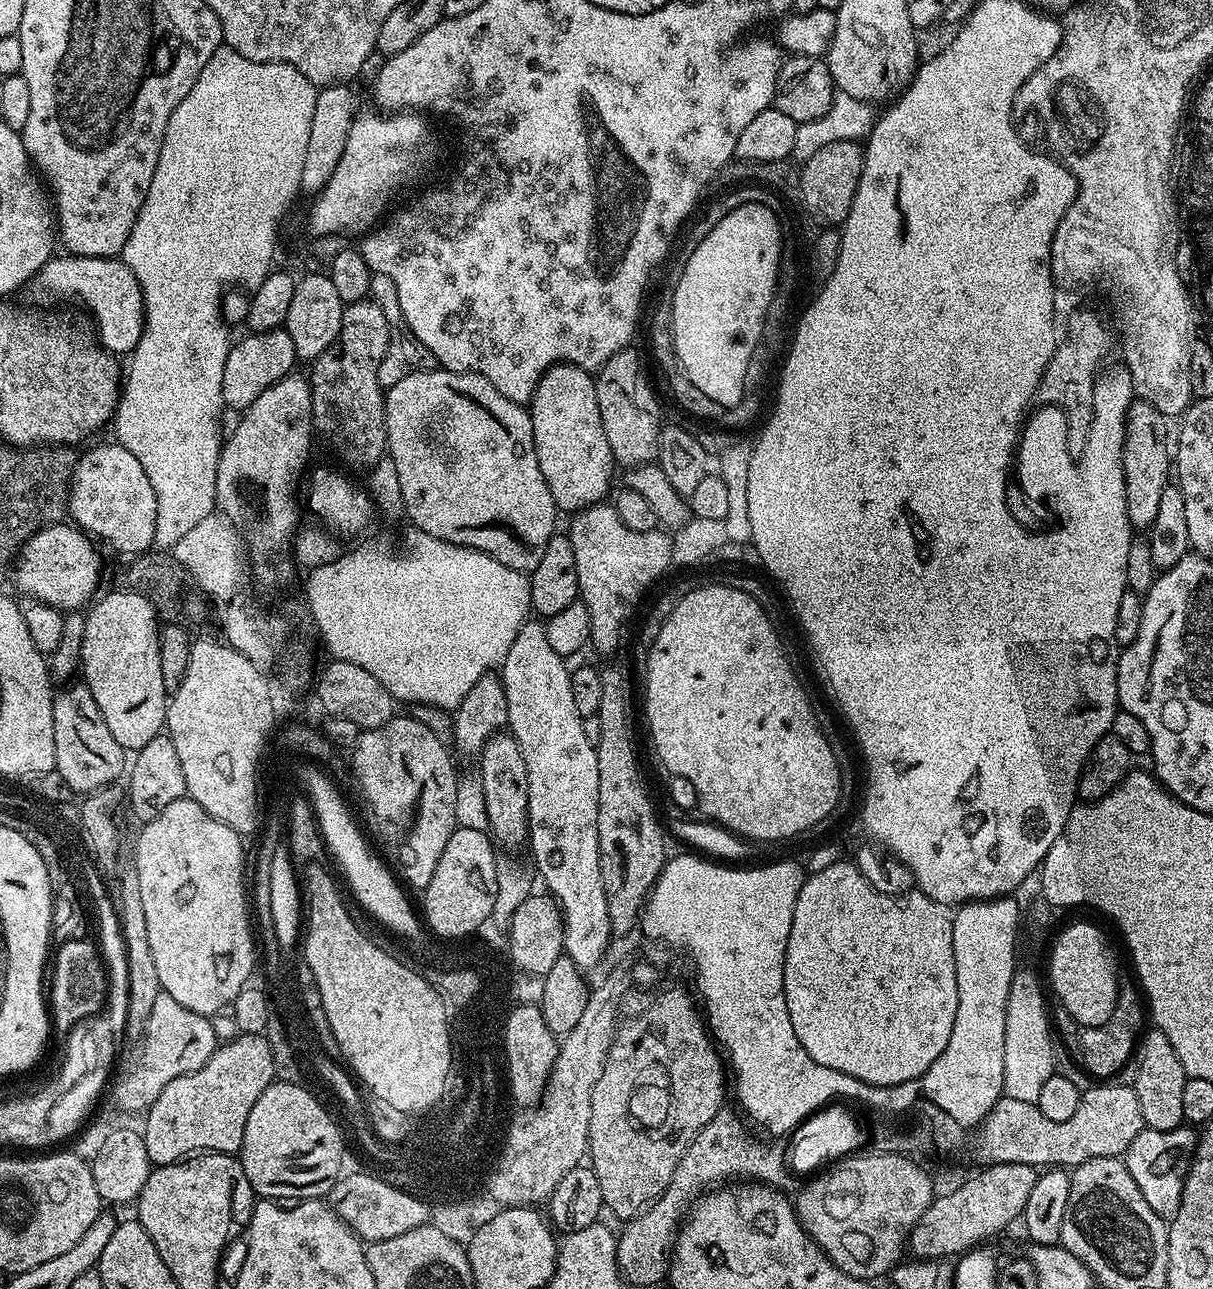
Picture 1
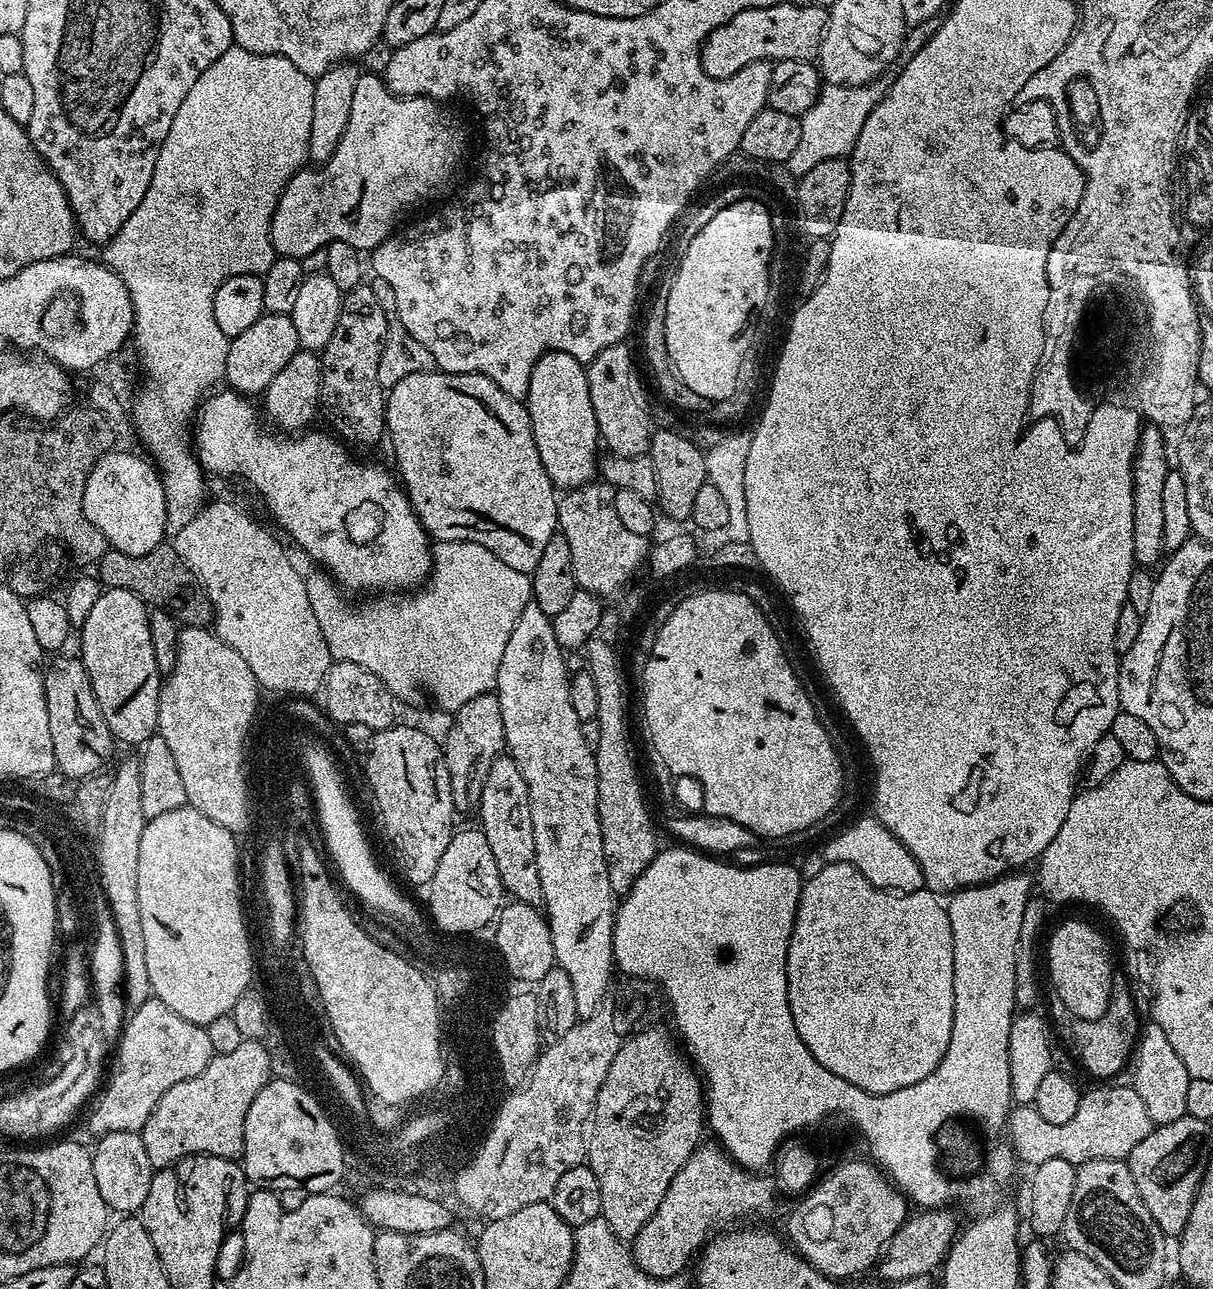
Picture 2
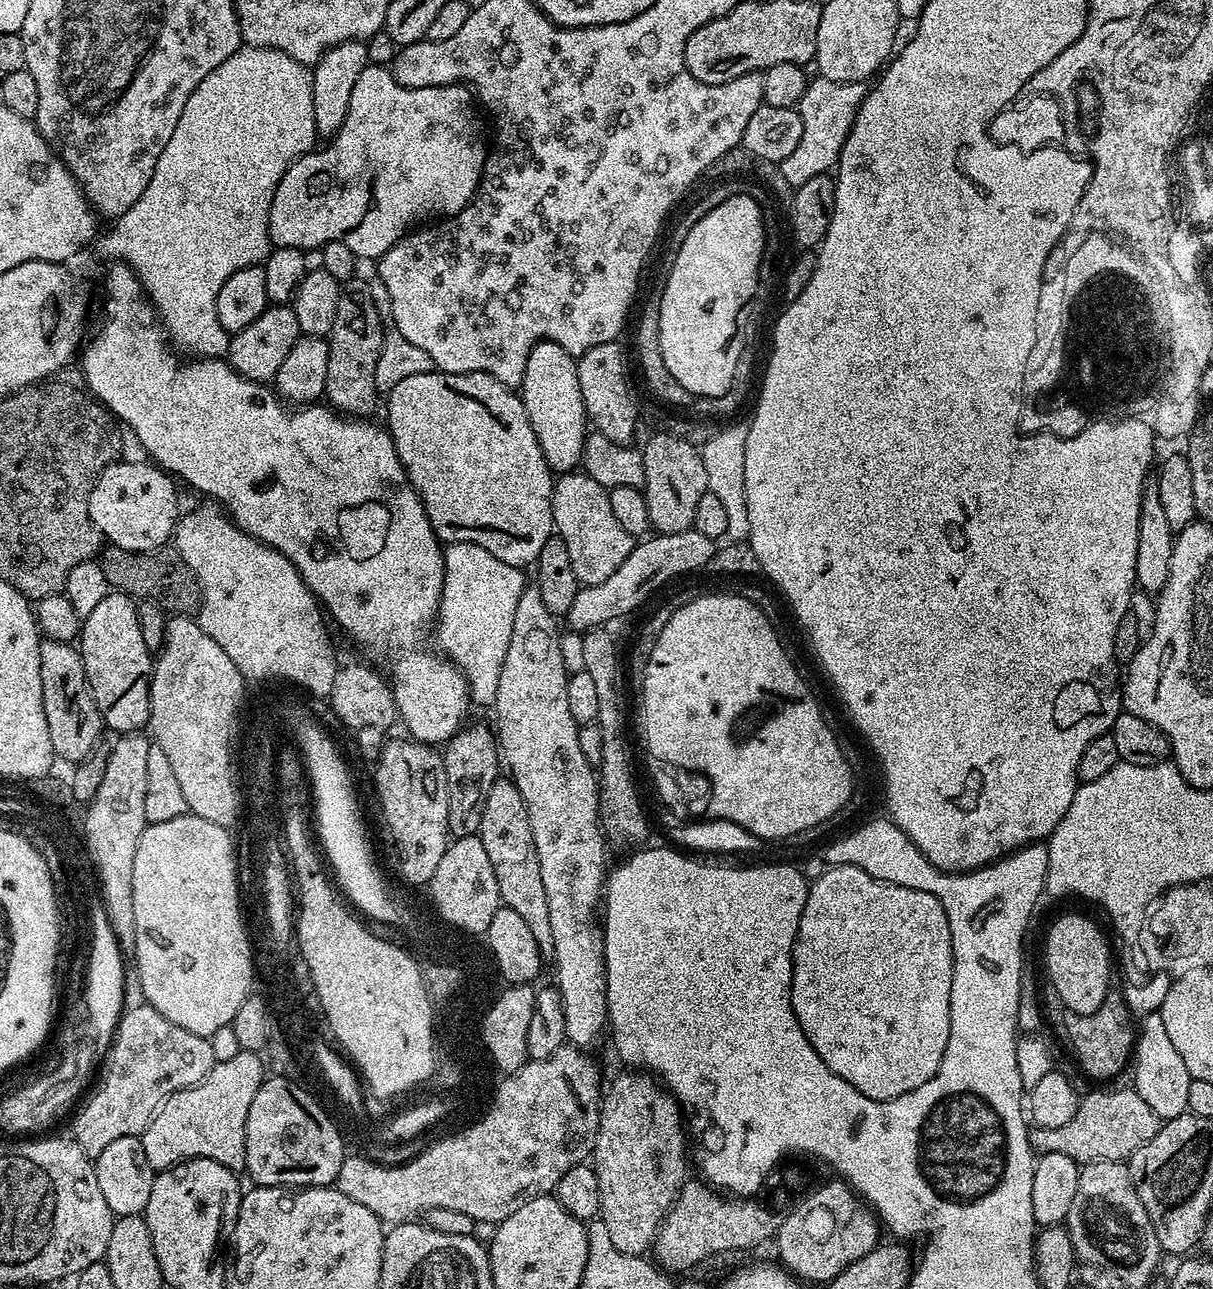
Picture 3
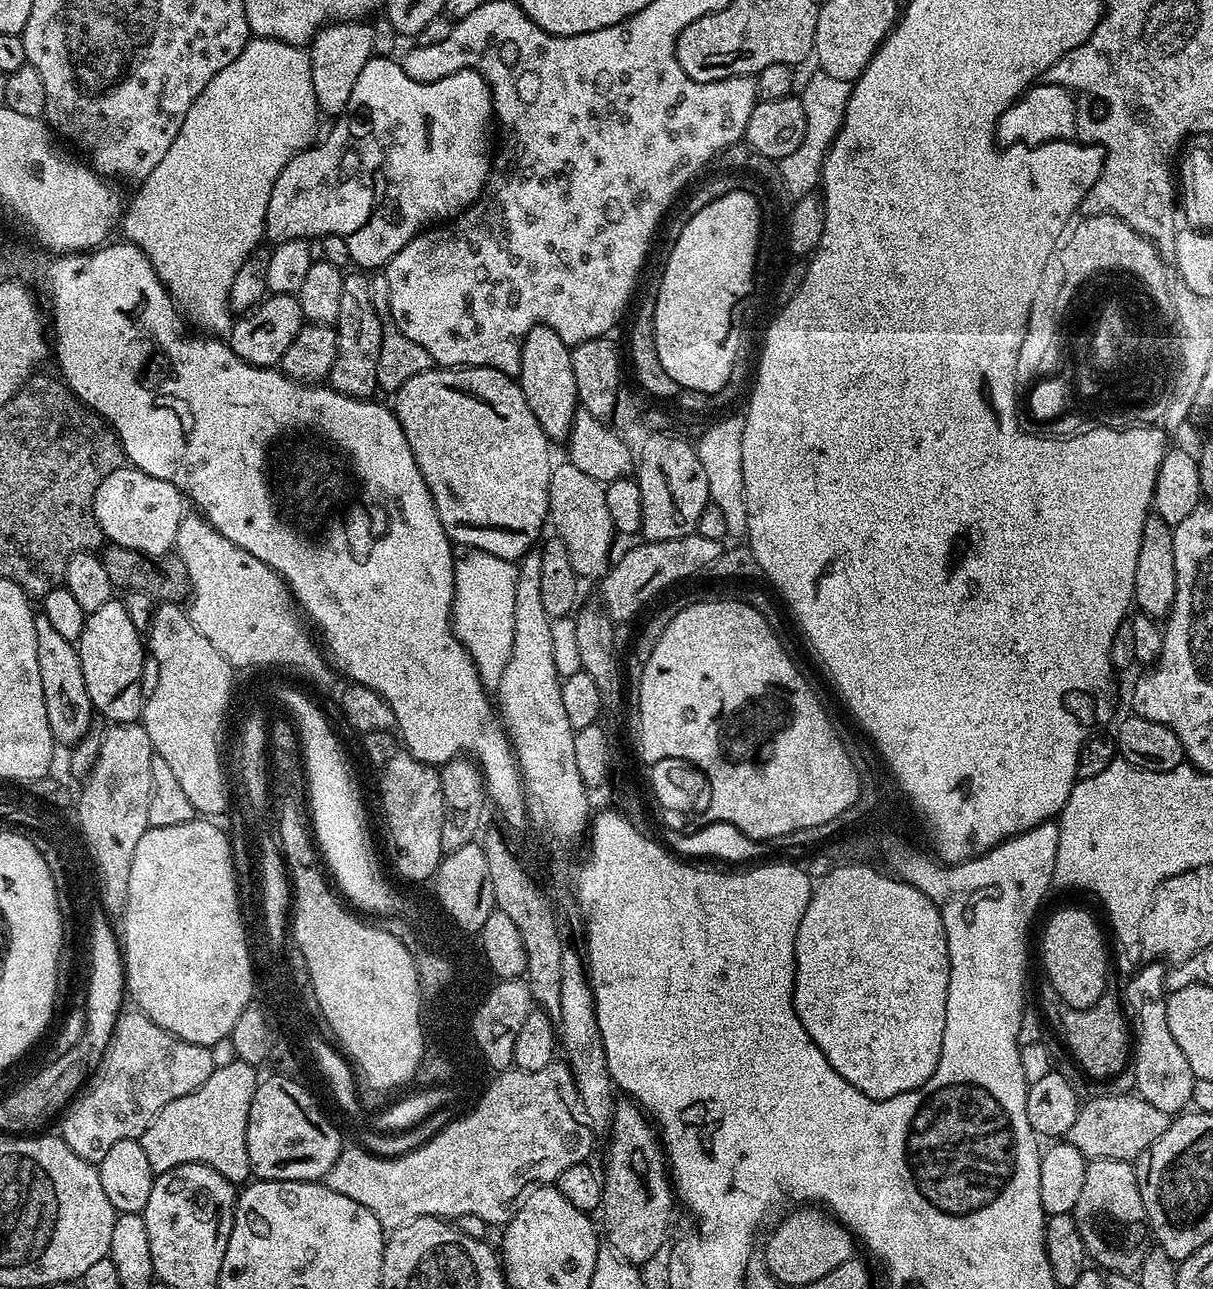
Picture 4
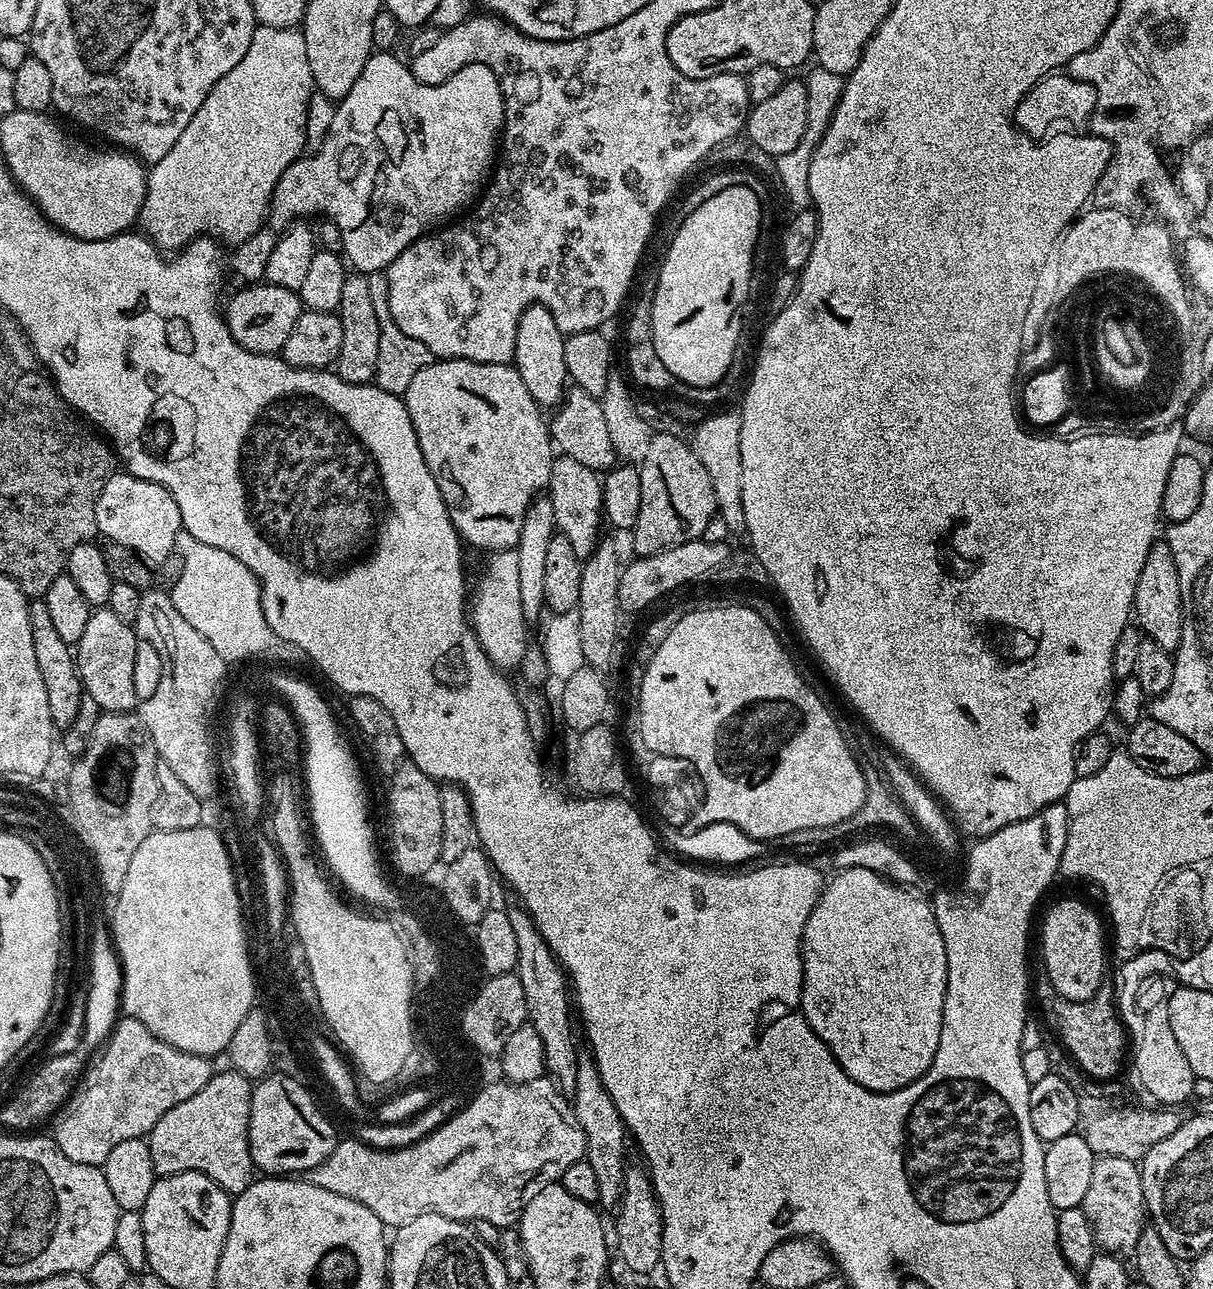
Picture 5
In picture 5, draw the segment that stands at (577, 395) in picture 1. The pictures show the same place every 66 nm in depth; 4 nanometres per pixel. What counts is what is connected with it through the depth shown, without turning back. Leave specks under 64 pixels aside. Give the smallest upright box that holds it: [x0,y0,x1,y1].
[514,304,570,410]

